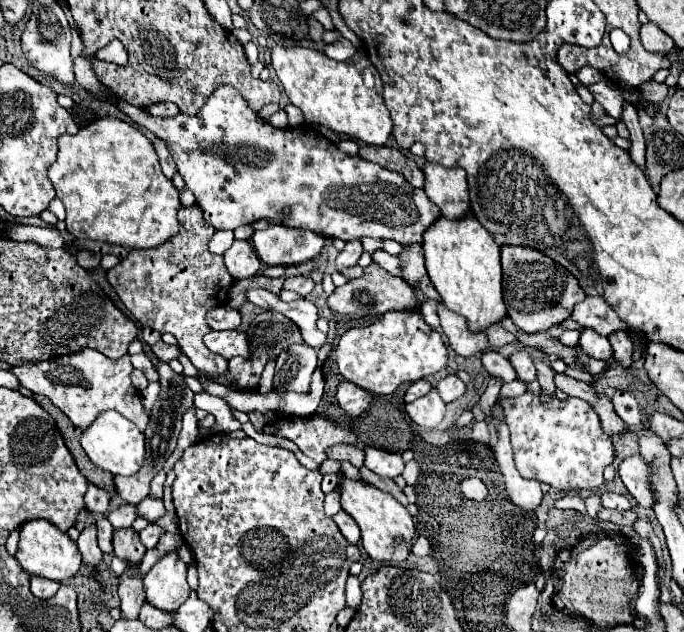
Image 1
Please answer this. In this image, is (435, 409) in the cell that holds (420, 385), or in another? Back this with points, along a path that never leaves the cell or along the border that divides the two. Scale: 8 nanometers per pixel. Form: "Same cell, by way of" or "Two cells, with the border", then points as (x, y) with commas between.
Two cells, with the border (406, 403), (417, 401), (417, 398), (425, 397), (427, 394), (429, 394), (429, 392), (432, 389), (434, 389)

